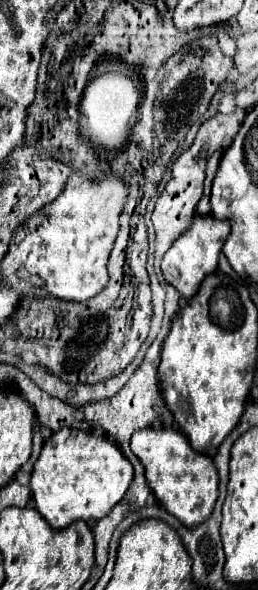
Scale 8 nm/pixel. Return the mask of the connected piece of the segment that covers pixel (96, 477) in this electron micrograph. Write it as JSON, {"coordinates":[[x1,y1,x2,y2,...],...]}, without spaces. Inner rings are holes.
{"coordinates":[[62,428,42,446,40,458,32,470,32,498,36,510,54,530,70,526,74,520,100,520,126,494,134,476,132,464,118,452,118,446,92,432]]}

